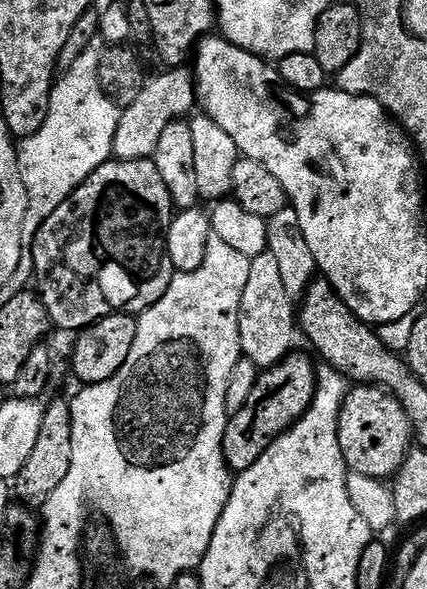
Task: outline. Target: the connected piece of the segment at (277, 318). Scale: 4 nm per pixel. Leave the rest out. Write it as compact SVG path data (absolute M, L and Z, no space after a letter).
M261 253L250 262L244 283L244 295L238 312L242 357L258 365L259 370L273 369L295 352L294 340L299 340L300 326L296 316L296 301L284 291L284 279L276 263L276 255Z

